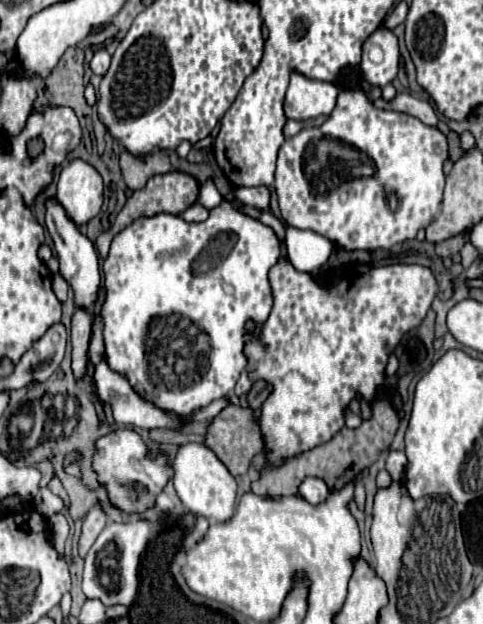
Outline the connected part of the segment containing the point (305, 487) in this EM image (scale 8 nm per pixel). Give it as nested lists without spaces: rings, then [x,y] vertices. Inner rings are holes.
[[[305,477],[297,487],[297,495],[301,499],[307,499],[307,503],[311,505],[317,505],[319,501],[323,501],[327,493],[329,493],[327,485],[323,485],[323,481],[319,481],[317,477]]]

